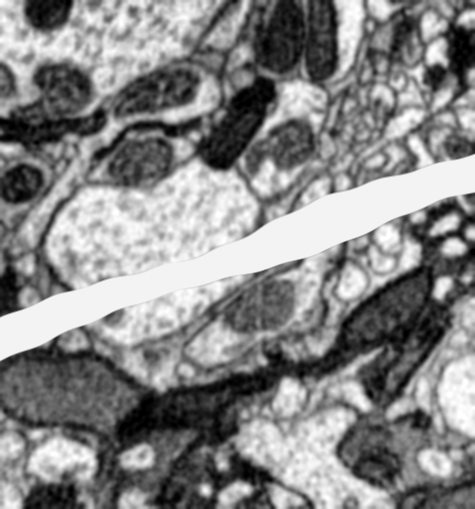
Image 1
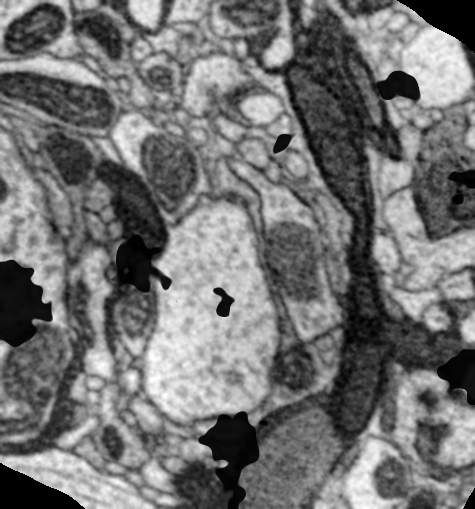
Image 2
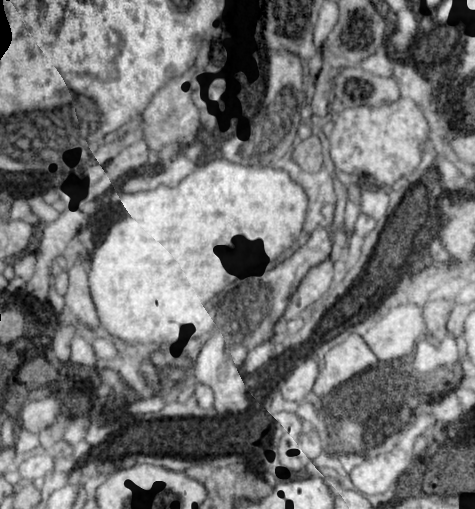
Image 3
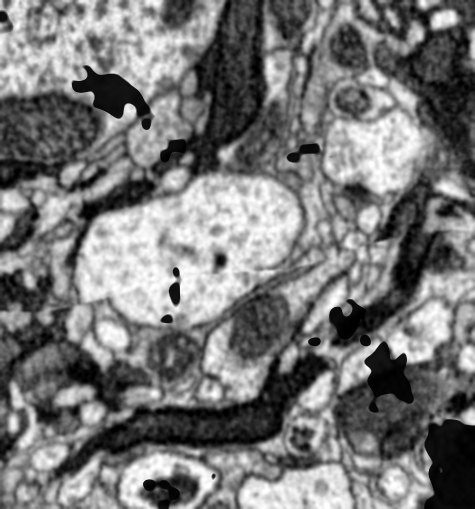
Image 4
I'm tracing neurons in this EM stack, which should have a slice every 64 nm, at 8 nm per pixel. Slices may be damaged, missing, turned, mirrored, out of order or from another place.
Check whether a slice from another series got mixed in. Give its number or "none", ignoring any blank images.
none

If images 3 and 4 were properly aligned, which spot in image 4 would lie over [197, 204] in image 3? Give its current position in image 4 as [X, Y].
[188, 216]

